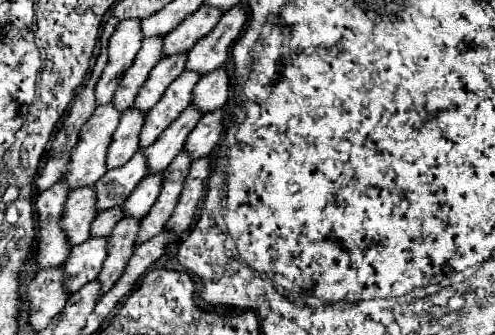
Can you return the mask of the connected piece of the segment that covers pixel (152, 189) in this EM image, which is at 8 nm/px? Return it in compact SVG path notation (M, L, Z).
M159 173L159 175L147 175L147 177L141 179L141 183L135 187L135 191L131 191L131 195L121 205L123 207L123 217L143 219L143 215L147 215L147 211L151 209L151 205L159 197L161 177L163 175Z

